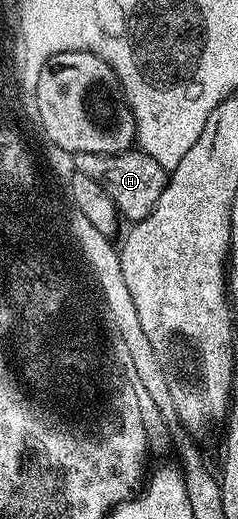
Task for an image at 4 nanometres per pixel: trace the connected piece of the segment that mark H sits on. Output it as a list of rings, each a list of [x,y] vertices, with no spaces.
[[[137,148],[127,153],[108,155],[77,153],[74,155],[74,169],[92,178],[114,202],[118,213],[130,223],[141,222],[150,214],[155,200],[161,195],[161,189],[168,182],[169,175],[150,154]]]

